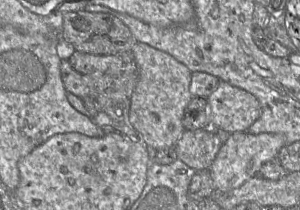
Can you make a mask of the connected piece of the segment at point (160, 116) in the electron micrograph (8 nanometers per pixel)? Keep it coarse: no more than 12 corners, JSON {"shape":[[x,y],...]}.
{"shape":[[137,42],[129,121],[157,150],[175,146],[192,72]]}

